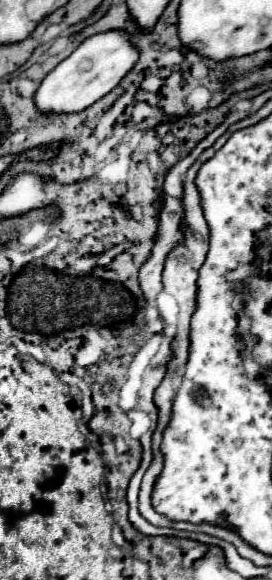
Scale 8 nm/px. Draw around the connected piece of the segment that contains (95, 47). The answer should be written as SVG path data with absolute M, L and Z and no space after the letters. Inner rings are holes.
M110 29L106 33L96 33L82 41L68 59L64 59L52 73L46 75L36 91L36 107L44 113L78 113L110 93L136 65L138 57L140 53L130 43L126 31Z

